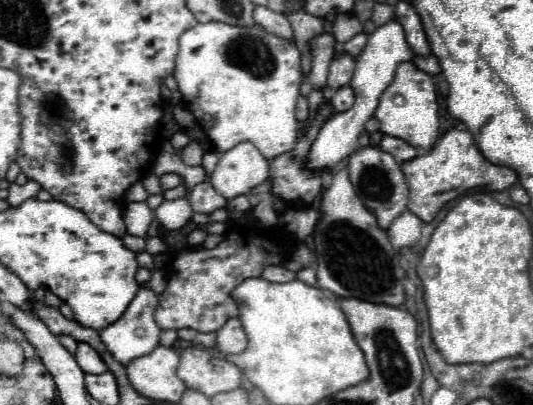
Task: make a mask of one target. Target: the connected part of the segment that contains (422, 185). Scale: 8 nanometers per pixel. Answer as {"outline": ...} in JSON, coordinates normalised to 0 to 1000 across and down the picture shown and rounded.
{"outline":[[[842,319],[809,373],[779,388],[775,398],[756,402],[752,417],[767,457],[764,516],[801,551],[820,536],[827,511],[865,486],[880,467],[947,472],[970,452],[970,427],[959,412],[940,412],[940,407],[925,407],[921,398],[914,398],[895,368],[884,328],[869,319]]]}

